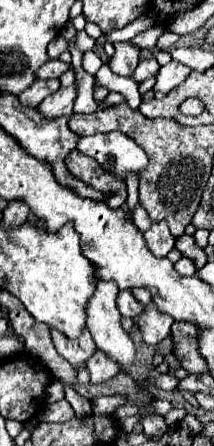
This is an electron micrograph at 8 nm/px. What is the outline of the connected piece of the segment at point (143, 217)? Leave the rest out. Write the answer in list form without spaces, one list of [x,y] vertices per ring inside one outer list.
[[[138,204],[136,206],[136,209],[132,212],[132,219],[133,219],[135,226],[141,232],[147,231],[152,225],[152,222],[147,212],[140,204]]]

